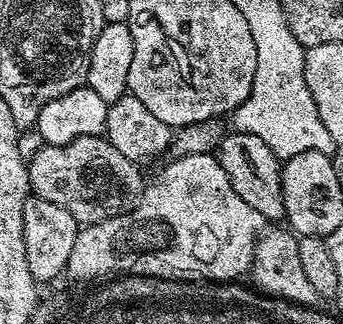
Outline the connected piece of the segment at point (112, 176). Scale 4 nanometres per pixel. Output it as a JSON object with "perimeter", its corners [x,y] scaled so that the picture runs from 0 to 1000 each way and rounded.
{"perimeter":[[[306,420],[236,423],[195,448],[125,444],[122,460],[99,472],[99,488],[85,488],[87,515],[87,593],[117,614],[140,614],[140,627],[163,627],[163,639],[187,639],[242,698],[277,694],[303,676],[344,670],[373,657],[391,642],[399,617],[414,602],[420,556],[414,534],[394,500],[379,497]]]}

